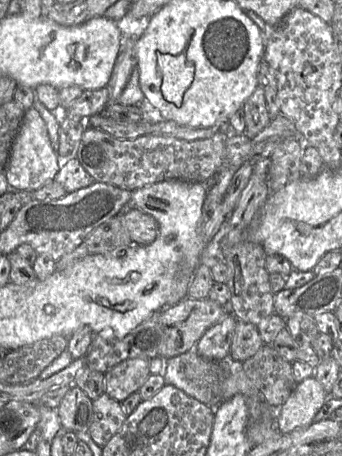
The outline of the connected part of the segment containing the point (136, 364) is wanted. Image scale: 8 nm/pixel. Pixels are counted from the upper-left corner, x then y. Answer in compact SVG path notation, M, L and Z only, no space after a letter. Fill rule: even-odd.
M133 358L124 360L105 373L105 393L121 403L132 393L138 392L149 375L148 359Z

